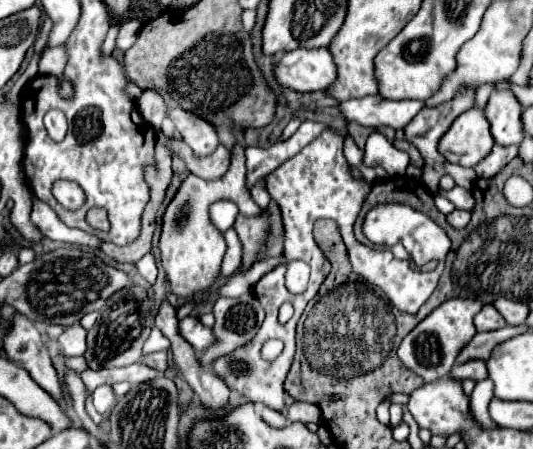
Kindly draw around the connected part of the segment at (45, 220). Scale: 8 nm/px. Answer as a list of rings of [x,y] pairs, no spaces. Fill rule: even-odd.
[[[32,195],[32,213],[30,213],[30,221],[34,225],[40,227],[42,235],[46,235],[52,241],[62,241],[62,243],[70,243],[70,245],[86,245],[86,247],[100,247],[100,239],[94,235],[88,235],[84,231],[78,229],[68,229],[58,217],[56,213],[52,213],[52,209],[48,209],[48,205],[44,201],[40,201],[38,197]]]

